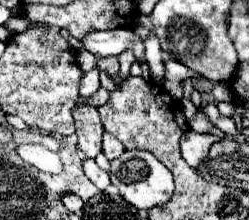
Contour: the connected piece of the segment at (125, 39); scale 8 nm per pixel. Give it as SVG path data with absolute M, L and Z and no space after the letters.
M118 27L112 31L92 31L88 33L80 45L100 57L108 57L108 55L120 55L124 51L132 51L136 61L146 63L144 59L144 43L142 39L126 27Z

